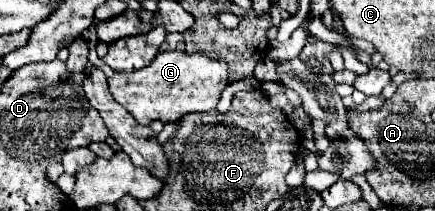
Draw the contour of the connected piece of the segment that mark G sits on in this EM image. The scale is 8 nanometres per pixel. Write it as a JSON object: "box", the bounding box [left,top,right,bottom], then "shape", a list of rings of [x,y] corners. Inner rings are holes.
{"box":[109,52,229,126],"shape":[[[159,52],[145,68],[131,74],[115,72],[109,82],[113,98],[129,108],[139,124],[149,126],[153,120],[167,124],[191,112],[213,110],[221,98],[223,88],[229,84],[229,66],[225,60],[215,60],[207,54]]]}

